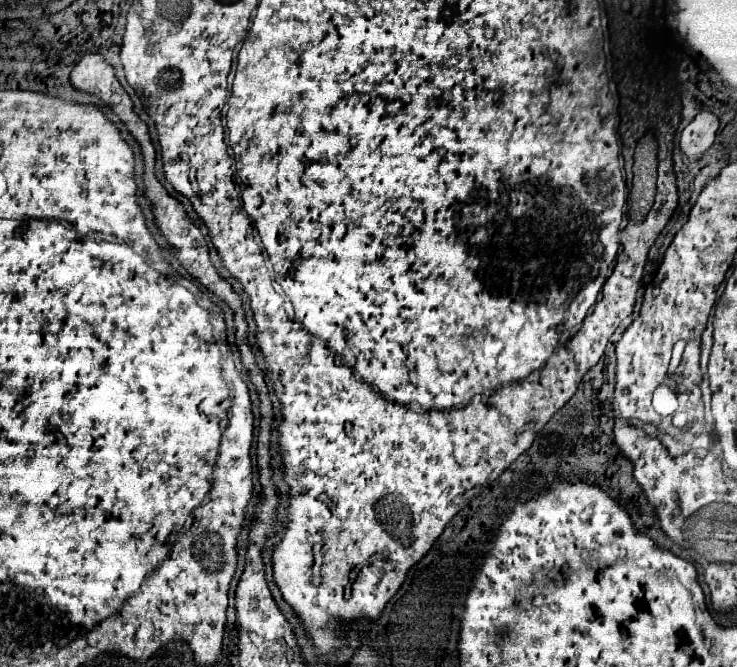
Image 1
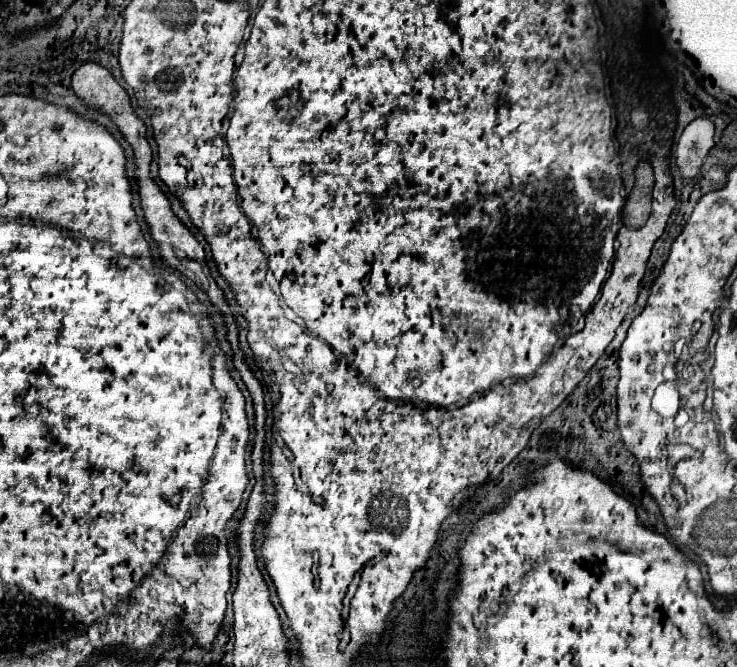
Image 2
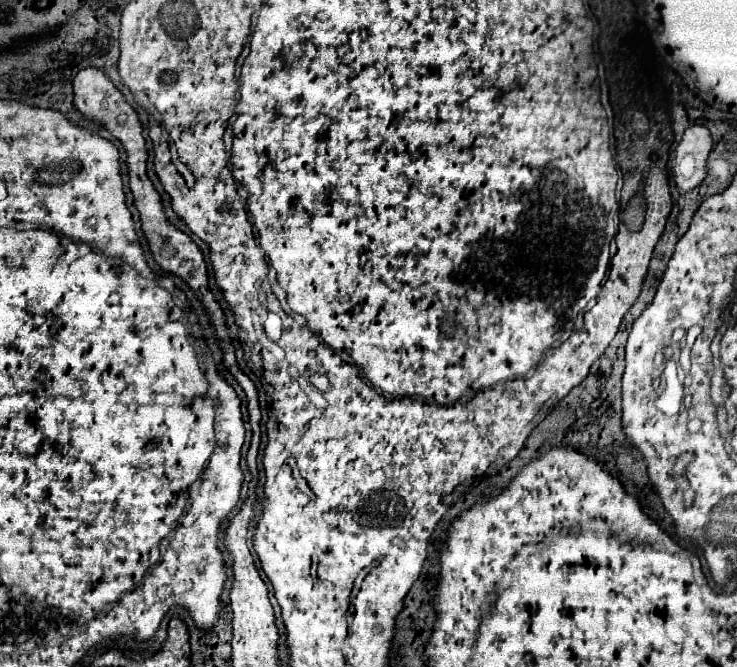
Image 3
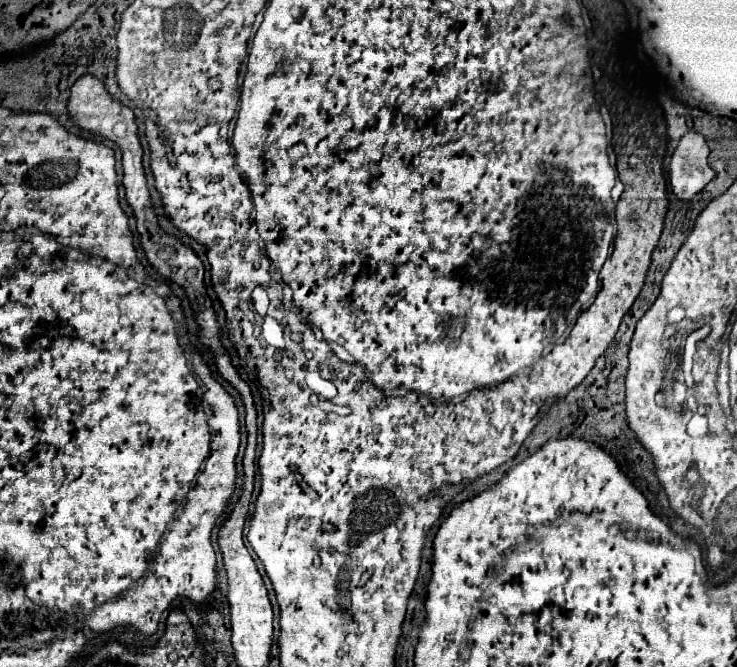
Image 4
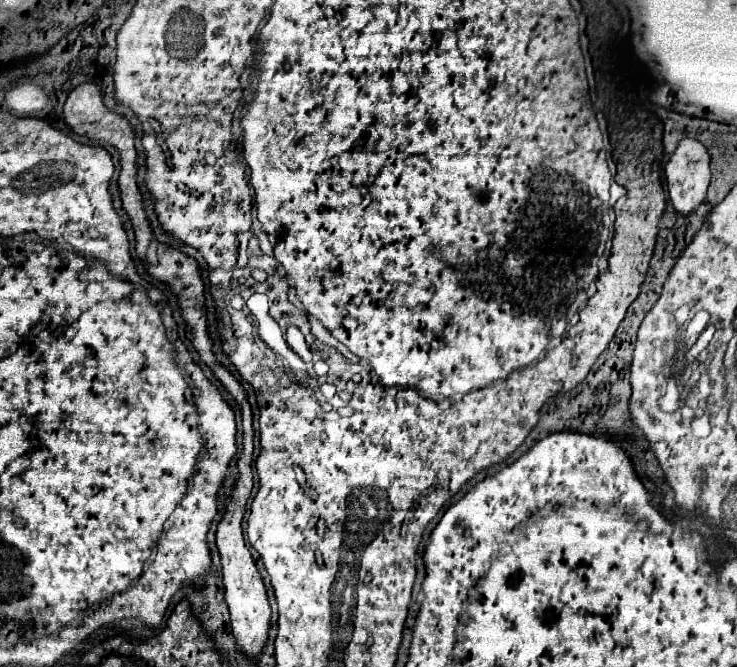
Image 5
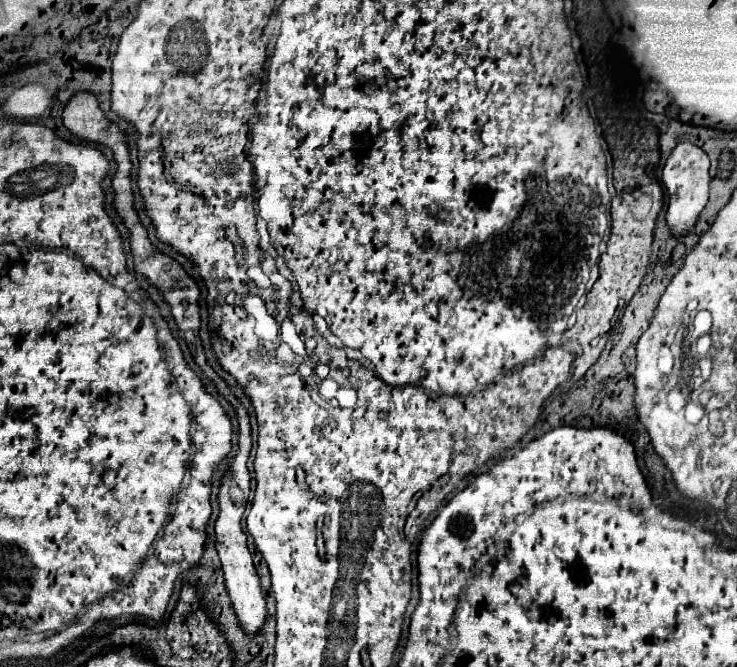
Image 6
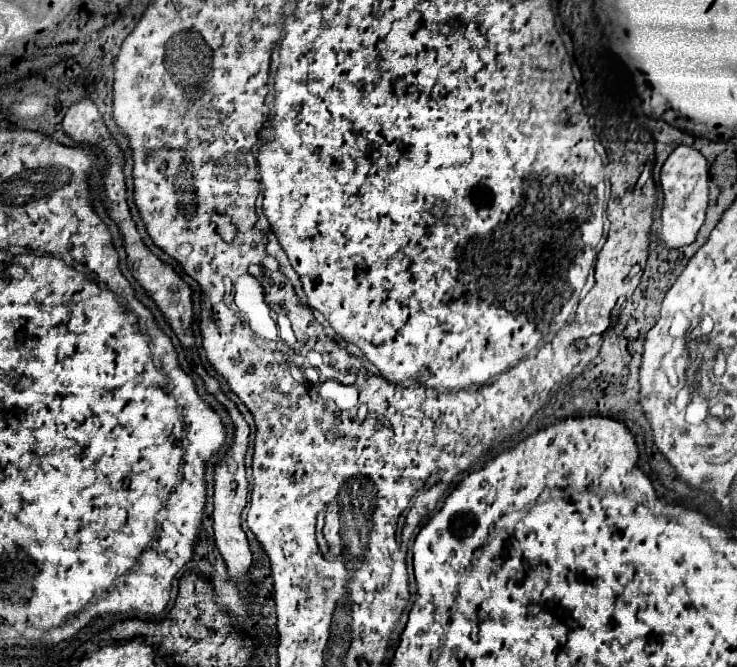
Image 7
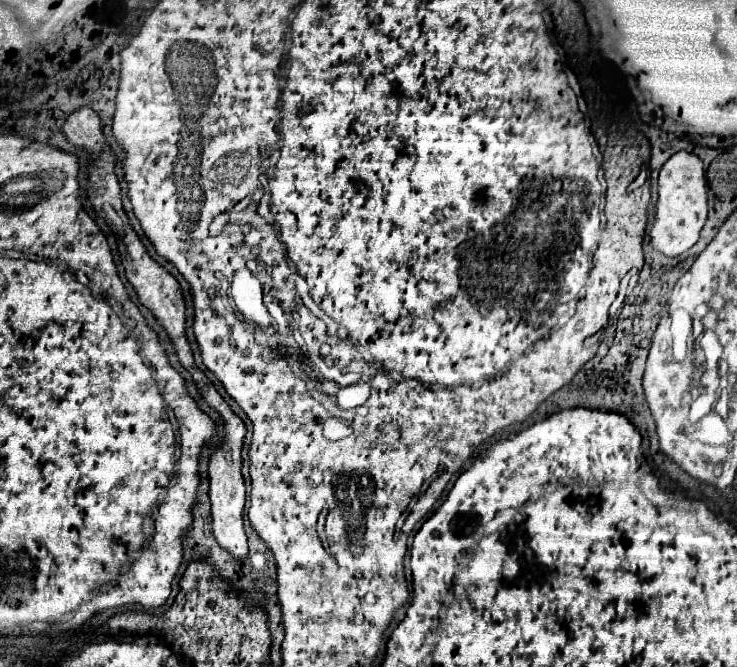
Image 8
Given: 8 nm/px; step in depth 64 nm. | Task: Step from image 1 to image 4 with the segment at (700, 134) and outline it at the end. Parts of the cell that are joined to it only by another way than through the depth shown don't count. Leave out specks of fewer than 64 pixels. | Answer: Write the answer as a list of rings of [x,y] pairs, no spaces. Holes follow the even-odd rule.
[[[688,130],[682,136],[670,160],[670,186],[678,200],[692,200],[714,178],[714,170],[708,166],[708,154],[710,148],[700,132]]]

